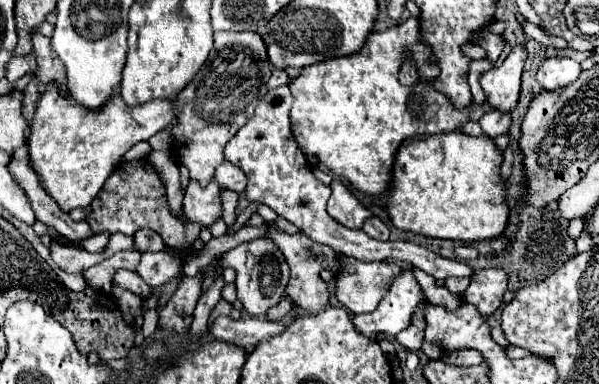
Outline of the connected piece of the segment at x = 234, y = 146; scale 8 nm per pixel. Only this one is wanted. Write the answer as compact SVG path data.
M259 105L255 109L253 117L233 135L233 139L225 147L225 159L233 165L241 167L245 175L249 177L247 185L247 199L269 205L273 211L277 211L281 217L291 221L301 229L301 233L309 235L317 243L325 243L333 249L337 249L343 255L361 259L361 261L407 261L425 273L429 273L435 279L447 279L447 277L469 277L473 269L461 261L445 259L441 255L431 253L429 249L407 243L407 241L377 241L371 239L363 229L349 229L333 221L329 217L325 205L331 195L331 189L317 181L311 173L311 165L303 151L299 151L289 125L289 109L291 105Z

